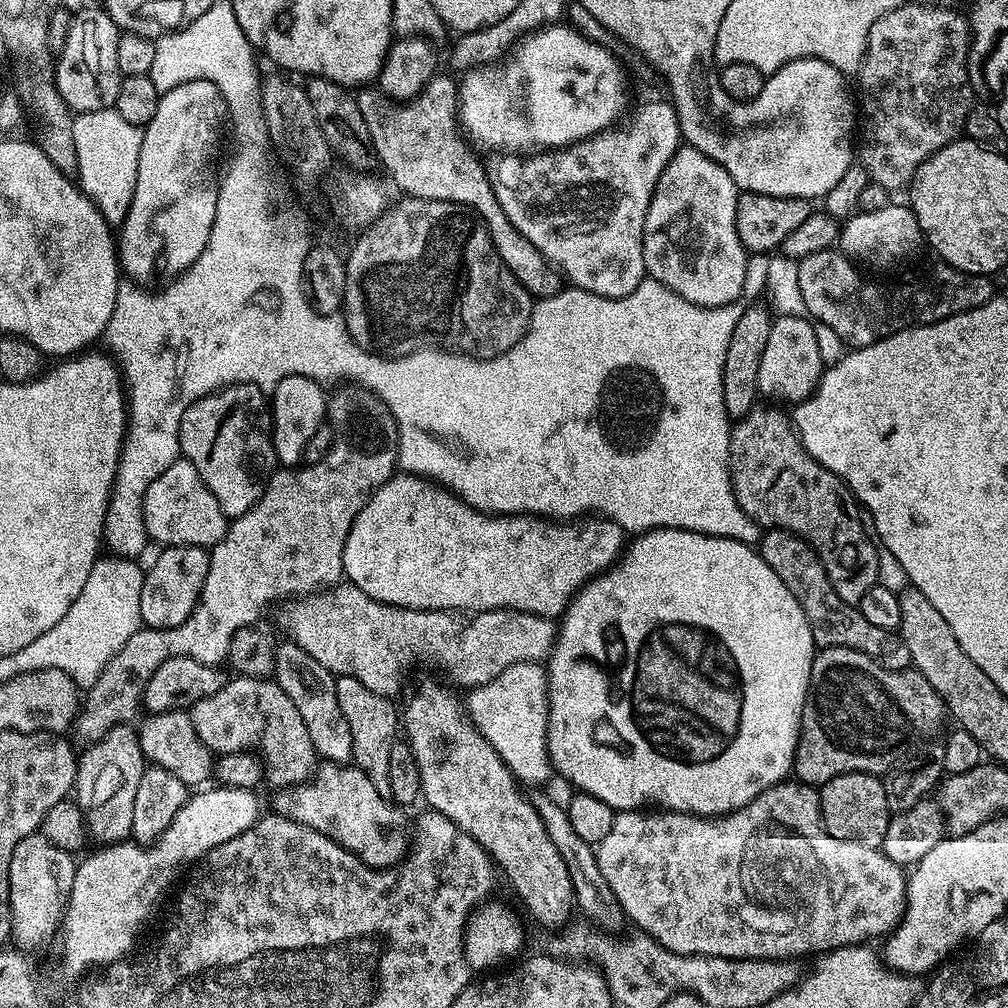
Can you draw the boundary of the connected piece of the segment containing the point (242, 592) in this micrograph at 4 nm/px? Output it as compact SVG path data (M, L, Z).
M340 386L336 393L327 397L327 423L332 429L332 444L328 447L328 452L324 455L323 460L319 460L316 464L308 464L307 466L296 466L291 470L277 470L273 472L272 477L268 479L268 485L264 487L262 498L258 498L258 502L254 506L250 506L250 510L246 510L246 514L235 517L228 525L228 532L221 538L219 542L211 545L210 555L208 558L208 573L206 574L206 582L200 591L200 602L194 606L194 610L190 614L190 618L186 618L186 622L182 622L173 628L145 628L141 626L138 631L130 638L130 642L126 642L126 646L122 646L122 650L118 650L118 654L114 654L114 658L110 658L110 662L106 662L106 670L102 670L102 674L98 674L98 682L94 682L83 693L82 703L77 711L74 721L74 733L81 740L81 745L87 746L98 742L98 738L102 738L110 730L114 730L114 726L119 724L127 724L135 721L136 707L141 707L144 699L144 687L150 678L150 674L154 670L158 670L158 666L162 666L162 662L166 662L166 658L178 658L185 656L186 658L194 658L203 664L223 665L228 658L228 647L234 638L234 634L238 634L240 628L245 628L251 624L257 623L261 619L260 616L267 610L271 604L279 605L281 602L287 602L293 598L301 596L310 596L314 592L321 591L325 588L332 587L333 584L341 583L344 576L344 547L346 546L346 538L352 529L354 518L362 510L362 506L366 506L366 502L370 499L373 492L377 492L385 482L397 471L398 468L398 445L396 442L396 419L390 414L390 410L380 401L378 396L368 391L363 386Z

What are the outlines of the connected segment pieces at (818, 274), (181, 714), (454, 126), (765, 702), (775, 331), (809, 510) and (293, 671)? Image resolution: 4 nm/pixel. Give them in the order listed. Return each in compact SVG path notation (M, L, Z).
M835 247L826 250L818 250L814 254L806 254L806 258L797 260L799 275L799 289L802 290L803 301L810 317L816 324L825 324L838 334L838 338L849 349L865 348L882 338L886 338L895 332L901 332L904 328L911 328L917 324L933 324L939 320L950 318L954 314L962 314L966 310L974 310L996 295L997 285L992 285L991 275L983 276L966 270L958 270L952 264L937 263L937 268L929 270L925 276L916 276L905 284L875 284L872 280L860 276L861 269L853 261L849 260L843 252Z
M175 708L169 712L153 712L145 717L144 721L139 721L136 728L145 761L157 768L170 770L174 778L189 786L207 785L207 780L211 781L214 776L214 753L205 746L202 738L198 738L191 715L187 711Z
M437 74L426 82L426 86L413 100L392 100L379 87L364 86L355 93L358 108L362 112L363 121L366 122L366 130L369 131L370 147L375 159L388 171L387 179L401 188L404 196L413 196L423 200L449 200L455 204L464 204L472 208L488 227L490 238L494 242L494 250L498 250L498 258L506 262L510 274L522 282L524 289L533 298L556 296L562 287L562 273L555 264L551 264L537 248L525 238L520 231L512 225L510 218L502 210L498 198L492 189L493 181L490 172L483 168L474 157L468 156L469 149L462 139L461 129L458 127L458 84L448 76Z
M653 528L651 532L642 532L635 537L636 540L625 547L621 557L606 572L601 572L599 576L589 580L568 603L568 609L564 612L558 624L556 634L556 645L552 648L552 654L546 661L546 679L548 681L548 695L546 703L548 706L548 757L552 759L553 769L557 773L561 772L570 783L573 789L590 794L594 798L602 798L606 806L613 810L644 810L649 806L655 806L660 810L669 812L688 812L692 816L725 816L728 812L738 810L746 806L755 796L762 794L768 788L773 788L775 784L787 781L794 768L796 759L796 743L800 737L800 719L804 709L804 699L808 693L808 683L810 682L810 670L812 660L816 657L818 645L810 634L810 622L806 622L806 614L802 614L802 606L786 590L782 583L782 578L766 566L766 562L760 557L759 551L751 544L744 544L741 540L727 540L725 536L707 536L701 532L691 532L681 528Z
M777 315L772 322L770 338L766 341L766 350L762 350L762 366L758 366L758 393L761 397L769 396L769 401L785 400L788 406L801 404L815 393L820 385L826 363L818 350L818 339L815 338L814 324L811 319Z
M763 406L751 408L730 428L728 471L732 474L732 489L738 498L738 506L742 506L744 513L755 520L761 529L781 528L807 540L812 549L820 555L820 565L826 570L840 599L848 604L859 605L862 594L866 594L870 586L878 583L879 576L876 575L880 572L881 553L878 551L877 541L870 535L862 509L851 490L844 485L844 480L826 470L826 466L818 463L805 450L799 434L792 427L791 419L776 409L779 407L768 407L772 408Z
M280 642L276 646L276 670L274 673L276 684L290 702L294 702L294 710L298 710L303 725L313 742L313 748L321 761L334 764L346 764L352 760L352 739L350 738L350 725L342 710L338 706L336 693L336 677L326 670L302 646L291 642Z

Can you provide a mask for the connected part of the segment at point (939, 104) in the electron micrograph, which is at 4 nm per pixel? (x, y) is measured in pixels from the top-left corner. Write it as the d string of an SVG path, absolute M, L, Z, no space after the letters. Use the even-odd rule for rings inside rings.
M901 2L870 26L860 71L854 80L860 83L858 112L864 115L864 133L858 136L858 164L866 170L871 183L889 190L907 189L926 158L961 139L966 118L974 107L974 77L968 72L968 47L974 37L969 17L962 13L955 8L931 8L922 2Z

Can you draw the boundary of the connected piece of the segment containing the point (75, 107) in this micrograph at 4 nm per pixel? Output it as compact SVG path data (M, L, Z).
M84 6L72 16L72 21L66 34L66 42L58 50L60 61L58 59L55 61L54 75L58 94L62 94L62 98L68 103L73 113L97 112L115 105L118 98L118 86L122 79L118 70L118 38L120 33L120 29L108 17L108 13L104 11L103 7L88 8L88 6Z

